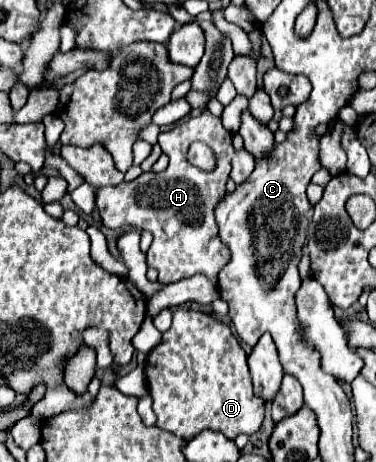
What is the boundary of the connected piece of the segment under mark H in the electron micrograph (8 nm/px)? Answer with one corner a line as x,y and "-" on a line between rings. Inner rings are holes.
202,113
186,123
176,125
172,131
164,131
158,137
158,145
170,157
170,163
160,173
142,173
134,181
122,181
114,187
96,189
96,207
102,223
110,229
132,227
138,231
150,231
154,235
152,247
148,249
148,265
158,271
160,283
174,283
192,275
216,277
220,265
228,261
228,251
218,237
218,225
214,221
214,203
226,193
226,179
230,175
230,159
234,153
232,135
224,129
220,117
-
194,141
206,143
216,159
212,171
202,171
188,161
188,147
-
168,219
180,219
180,229
168,239
164,225

